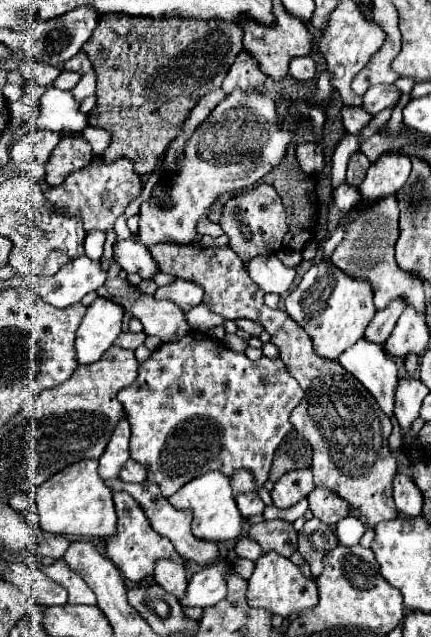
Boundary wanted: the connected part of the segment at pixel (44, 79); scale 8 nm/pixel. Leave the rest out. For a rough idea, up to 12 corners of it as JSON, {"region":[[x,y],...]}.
{"region":[[23,62],[19,72],[27,82],[51,86],[63,72],[43,62]]}

